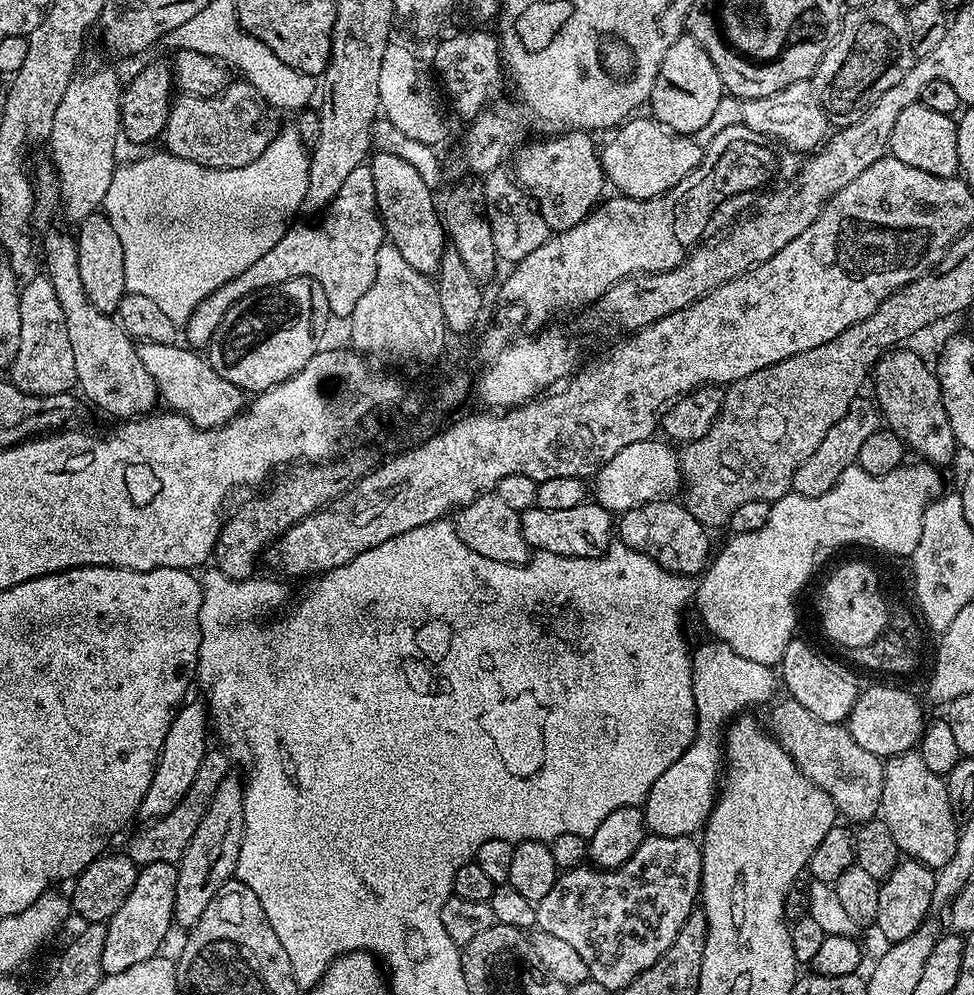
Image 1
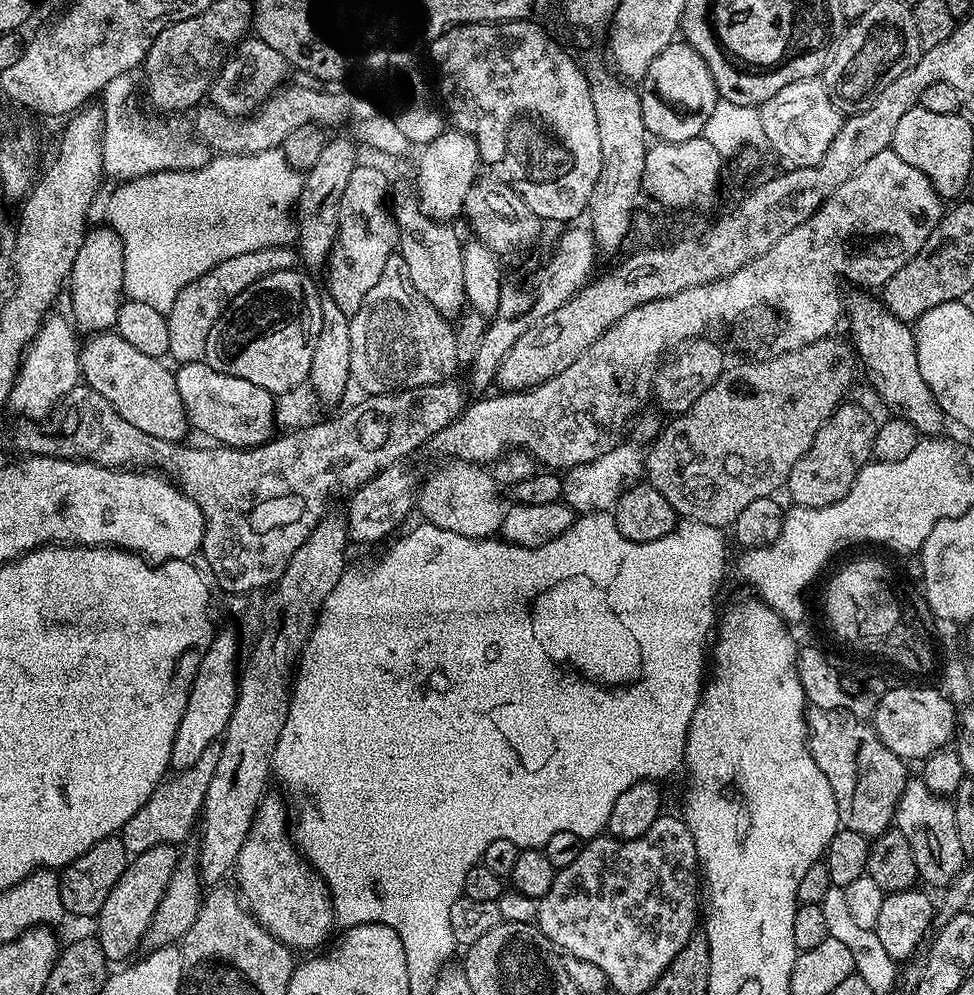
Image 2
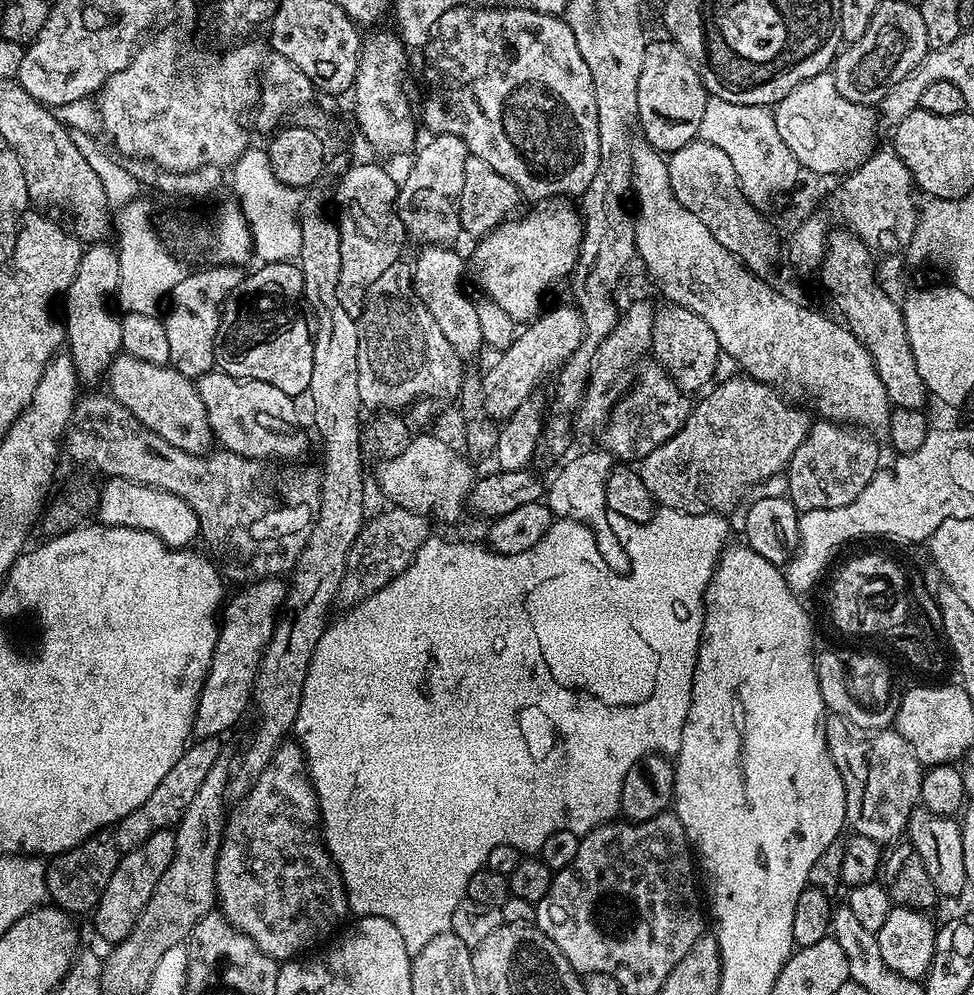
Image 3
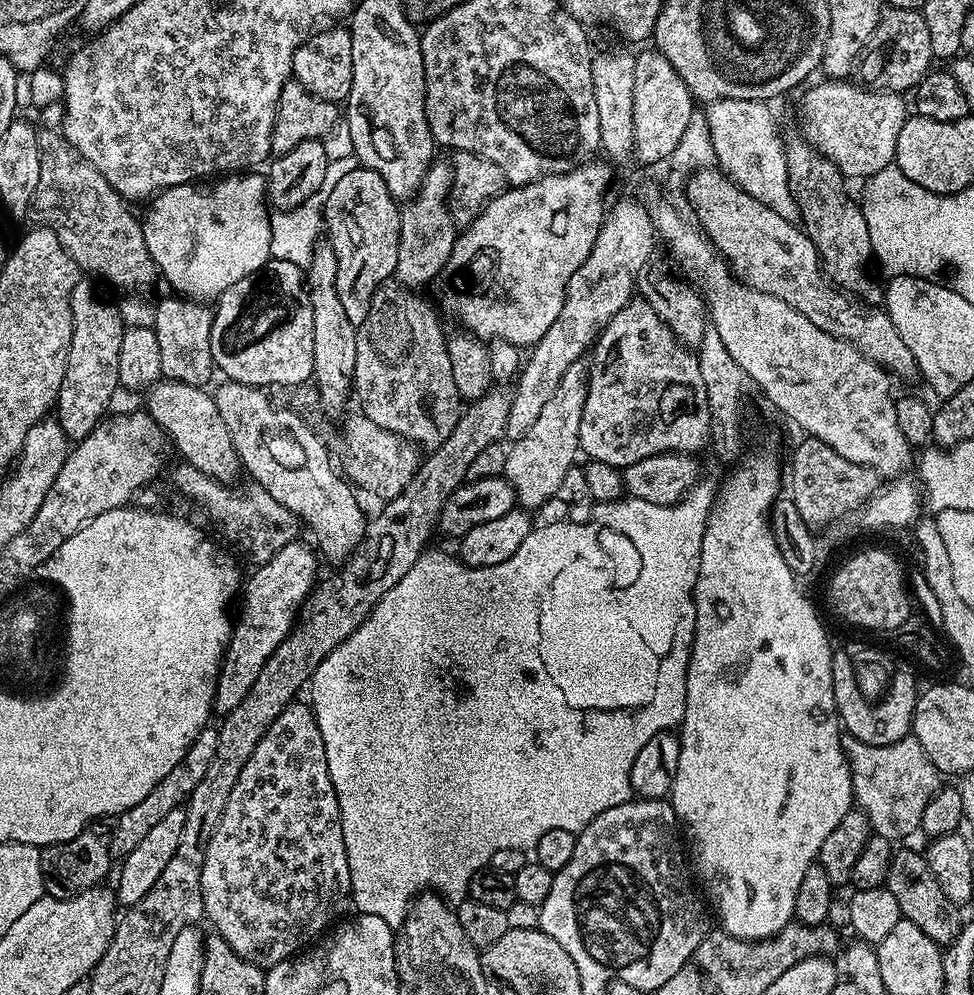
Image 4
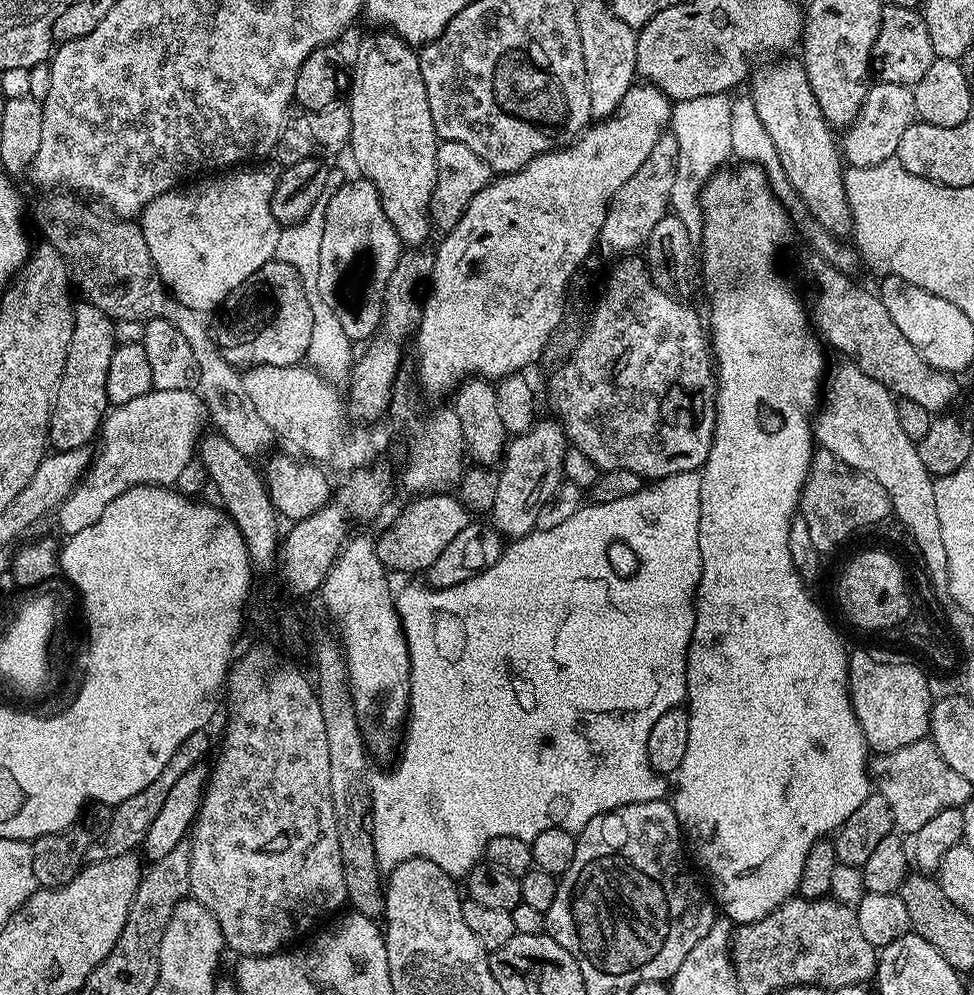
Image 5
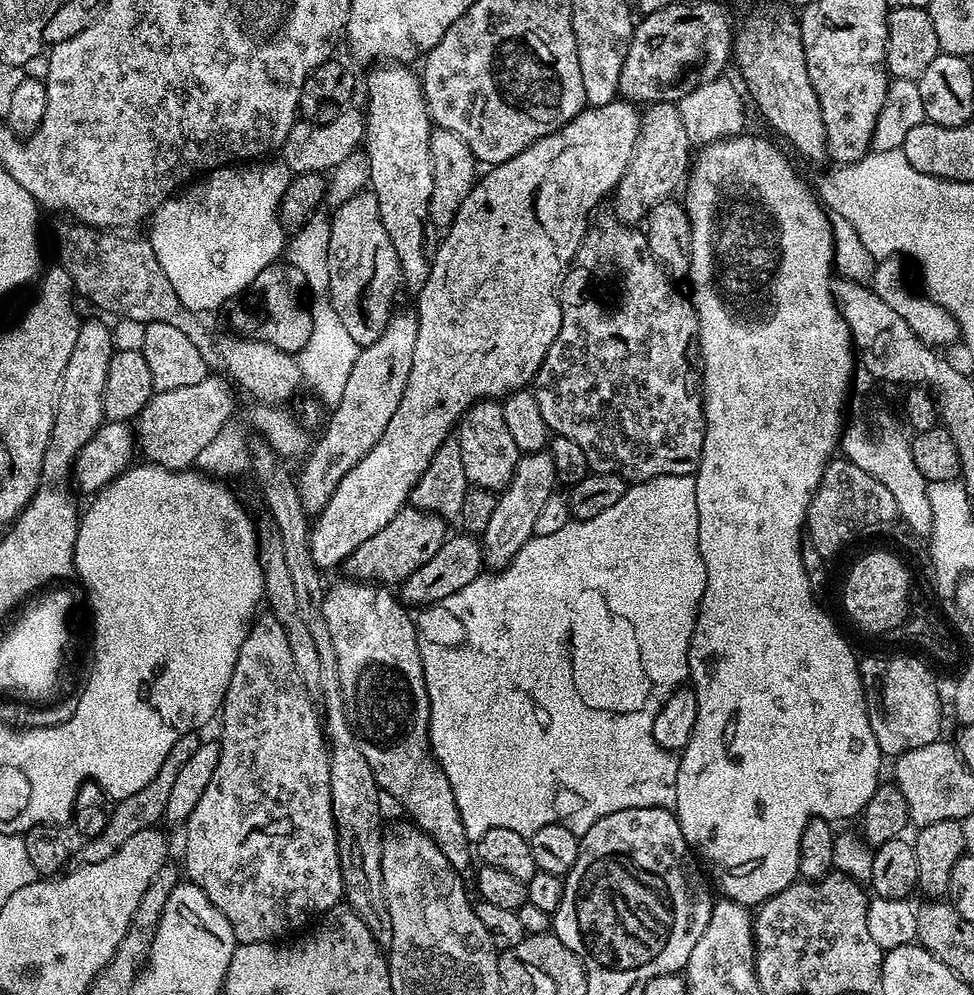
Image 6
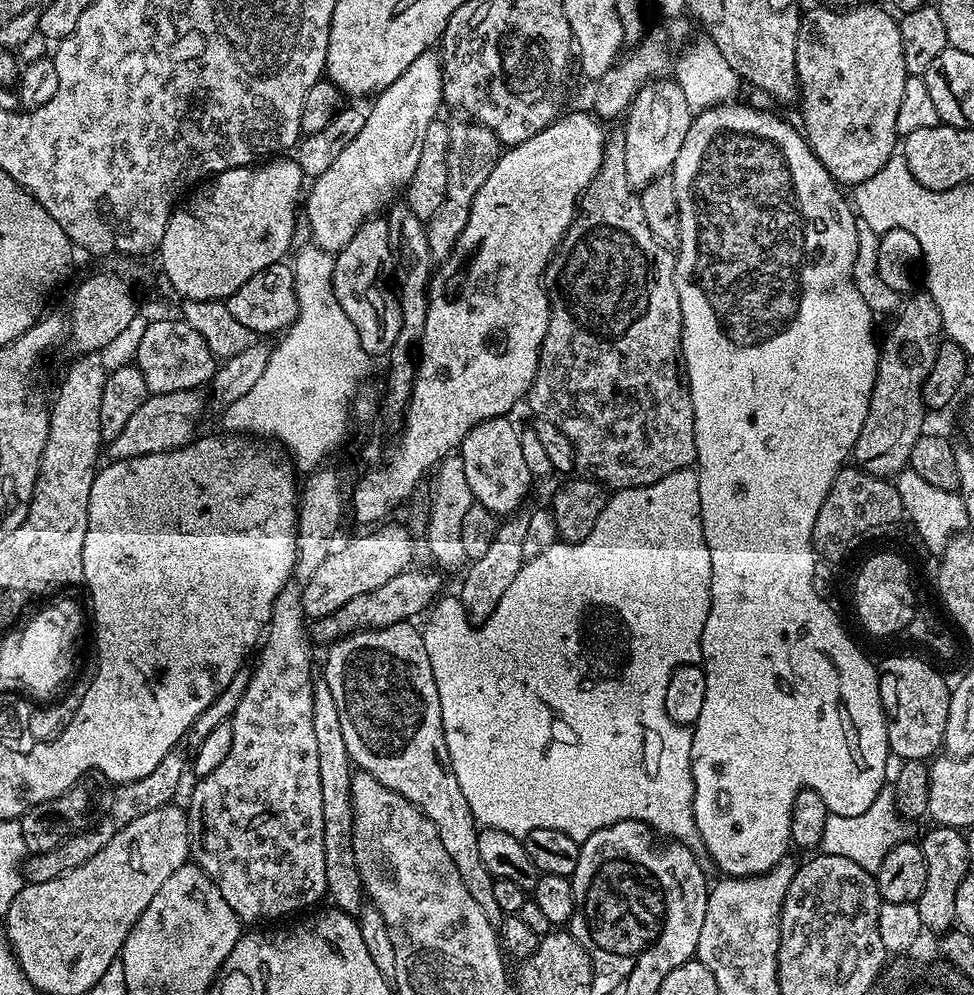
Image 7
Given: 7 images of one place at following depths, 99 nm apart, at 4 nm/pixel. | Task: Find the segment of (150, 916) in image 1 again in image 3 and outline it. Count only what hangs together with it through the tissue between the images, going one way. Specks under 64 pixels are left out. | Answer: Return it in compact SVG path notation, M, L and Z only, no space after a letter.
M165 830L156 832L146 842L137 848L125 851L121 855L114 875L106 890L102 890L102 898L96 903L94 917L96 916L96 932L105 940L108 946L120 944L134 928L134 924L150 902L154 888L161 881L162 874L170 866L175 854L175 831Z

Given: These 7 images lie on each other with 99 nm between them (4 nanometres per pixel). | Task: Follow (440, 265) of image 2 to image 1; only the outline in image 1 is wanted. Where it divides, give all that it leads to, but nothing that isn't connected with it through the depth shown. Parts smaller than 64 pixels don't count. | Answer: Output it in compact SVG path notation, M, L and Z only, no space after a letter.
M377 151L371 157L370 167L374 174L376 205L380 219L384 222L387 239L400 251L402 258L406 258L406 262L414 266L414 270L436 274L446 249L446 233L444 222L436 210L433 189L422 182L422 174L418 174L418 170L410 166L410 162L398 158L398 154Z

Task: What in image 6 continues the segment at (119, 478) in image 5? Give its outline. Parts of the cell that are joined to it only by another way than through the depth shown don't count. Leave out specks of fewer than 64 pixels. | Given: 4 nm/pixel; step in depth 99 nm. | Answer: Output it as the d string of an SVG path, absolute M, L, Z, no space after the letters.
M209 374L194 386L156 392L134 421L134 436L139 451L144 451L143 459L163 468L191 469L203 448L214 442L224 425L233 419L233 389L229 381L224 380L219 380L216 374Z

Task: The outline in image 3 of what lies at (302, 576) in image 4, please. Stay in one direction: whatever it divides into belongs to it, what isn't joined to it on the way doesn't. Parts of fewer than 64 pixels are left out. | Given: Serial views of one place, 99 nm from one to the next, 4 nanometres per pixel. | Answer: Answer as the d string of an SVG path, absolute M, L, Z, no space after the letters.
M273 578L270 580L255 580L252 584L243 585L239 589L240 592L236 597L229 599L227 603L223 605L222 608L222 623L218 628L218 635L216 638L216 645L214 646L214 654L212 655L212 661L210 662L210 666L208 667L208 677L204 680L204 685L202 686L202 694L198 698L198 710L194 714L194 726L192 727L192 735L193 737L199 738L201 740L210 740L213 738L223 737L223 732L228 732L232 727L235 726L236 723L239 722L240 719L244 716L244 711L249 711L250 701L252 698L252 689L256 686L256 673L260 666L260 659L264 656L264 651L266 650L266 646L270 642L270 638L272 637L272 625L284 603L284 593L286 591L286 584L283 579Z

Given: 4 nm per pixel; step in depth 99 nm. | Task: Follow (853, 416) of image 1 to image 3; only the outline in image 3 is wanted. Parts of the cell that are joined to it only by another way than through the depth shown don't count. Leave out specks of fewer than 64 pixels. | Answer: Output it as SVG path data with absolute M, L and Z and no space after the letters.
M823 418L811 425L808 437L794 452L786 469L788 490L786 496L799 513L810 510L834 510L846 506L866 490L881 467L880 448L867 431L856 426L837 424Z

